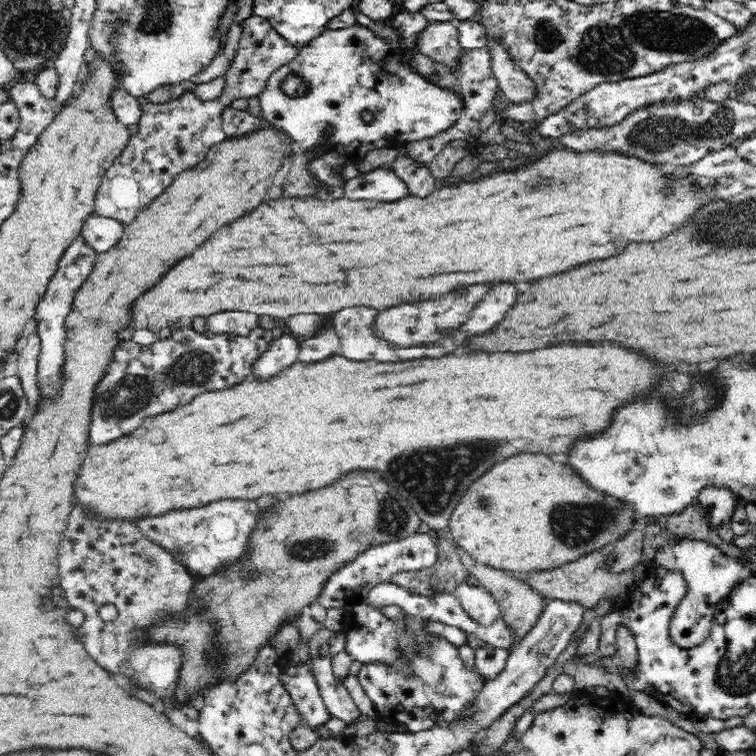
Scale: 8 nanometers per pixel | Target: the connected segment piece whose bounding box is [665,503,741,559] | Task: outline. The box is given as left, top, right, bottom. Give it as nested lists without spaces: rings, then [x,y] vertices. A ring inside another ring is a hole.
[[[697,503],[687,506],[679,513],[666,515],[665,528],[680,540],[706,541],[734,559],[741,558],[740,548],[721,539],[719,530],[709,526],[707,513]]]

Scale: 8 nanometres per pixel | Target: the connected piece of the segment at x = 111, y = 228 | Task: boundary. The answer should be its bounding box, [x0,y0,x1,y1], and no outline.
[82,214,125,253]

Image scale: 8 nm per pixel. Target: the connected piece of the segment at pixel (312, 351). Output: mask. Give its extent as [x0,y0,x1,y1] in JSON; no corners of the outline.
[298,330,339,364]

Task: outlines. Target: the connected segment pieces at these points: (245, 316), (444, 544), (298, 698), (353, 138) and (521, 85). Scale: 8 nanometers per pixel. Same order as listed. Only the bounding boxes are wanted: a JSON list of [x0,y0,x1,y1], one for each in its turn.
[[206,312,258,335],[391,538,469,597],[281,649,330,727],[257,11,464,198],[487,39,534,103]]

